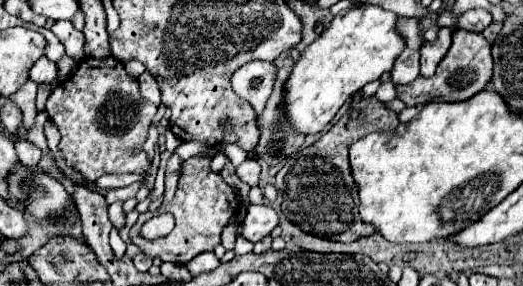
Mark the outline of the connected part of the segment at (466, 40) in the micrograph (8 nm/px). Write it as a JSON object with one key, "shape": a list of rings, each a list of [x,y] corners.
{"shape":[[[461,29],[461,31],[453,31],[453,45],[449,47],[447,55],[439,63],[437,73],[433,77],[429,77],[429,79],[417,77],[415,81],[411,81],[407,85],[399,85],[395,89],[397,89],[397,97],[407,107],[429,103],[433,99],[441,99],[447,103],[467,101],[475,93],[481,93],[487,87],[487,83],[491,81],[491,73],[493,73],[493,59],[491,59],[489,41],[481,33],[469,33],[469,31]]]}

